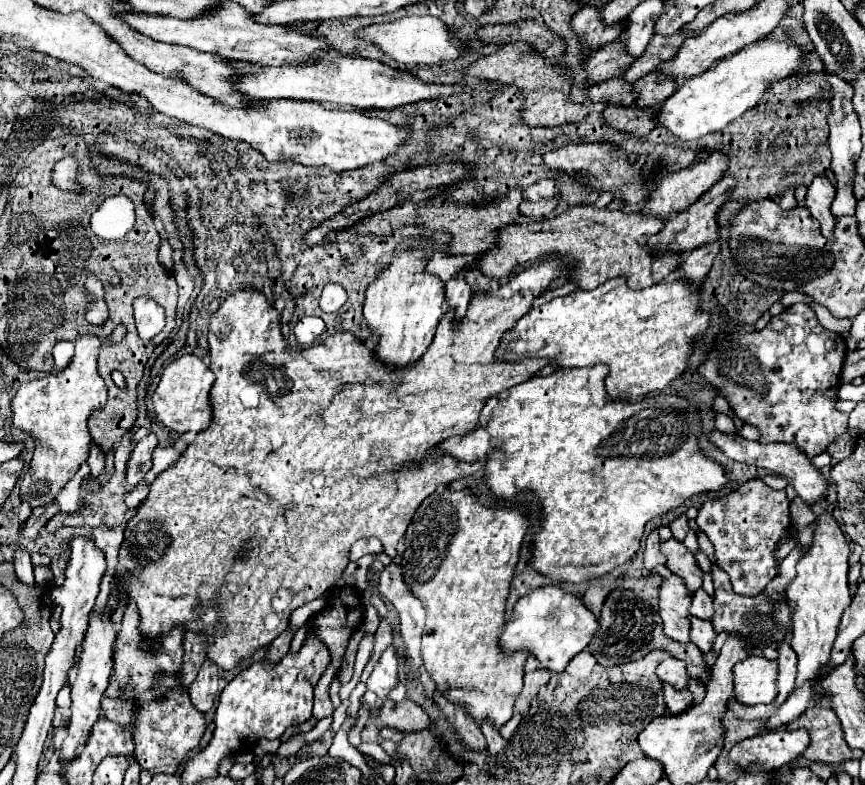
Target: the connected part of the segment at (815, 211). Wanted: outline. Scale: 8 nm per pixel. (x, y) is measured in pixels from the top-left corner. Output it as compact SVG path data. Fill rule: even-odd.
M817 175L813 179L813 183L809 185L809 189L807 189L807 195L805 195L805 207L809 209L809 213L815 219L819 219L821 233L827 239L833 239L831 231L833 231L833 221L835 219L833 219L833 215L829 211L833 195L835 195L835 187L831 185L827 175Z

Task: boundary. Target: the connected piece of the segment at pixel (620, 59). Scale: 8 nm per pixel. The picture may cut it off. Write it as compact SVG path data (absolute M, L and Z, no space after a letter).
M619 41L587 53L583 65L583 71L587 73L587 85L597 85L611 77L621 77L633 61L633 57L625 55Z

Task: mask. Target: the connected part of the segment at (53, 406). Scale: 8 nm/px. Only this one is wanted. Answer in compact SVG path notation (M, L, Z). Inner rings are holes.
M79 337L75 341L75 357L65 371L23 383L11 399L13 425L31 433L35 441L29 469L19 479L21 503L27 503L31 509L53 503L55 495L73 479L81 463L87 461L91 441L87 419L93 409L105 407L107 401L107 387L97 373L99 347L101 341L97 337Z

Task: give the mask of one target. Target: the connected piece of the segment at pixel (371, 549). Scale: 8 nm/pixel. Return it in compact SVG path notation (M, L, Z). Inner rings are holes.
M375 537L361 539L361 541L353 543L353 547L351 547L351 561L357 561L367 553L381 553L381 551L383 551L383 547L381 547L379 539L375 539Z

